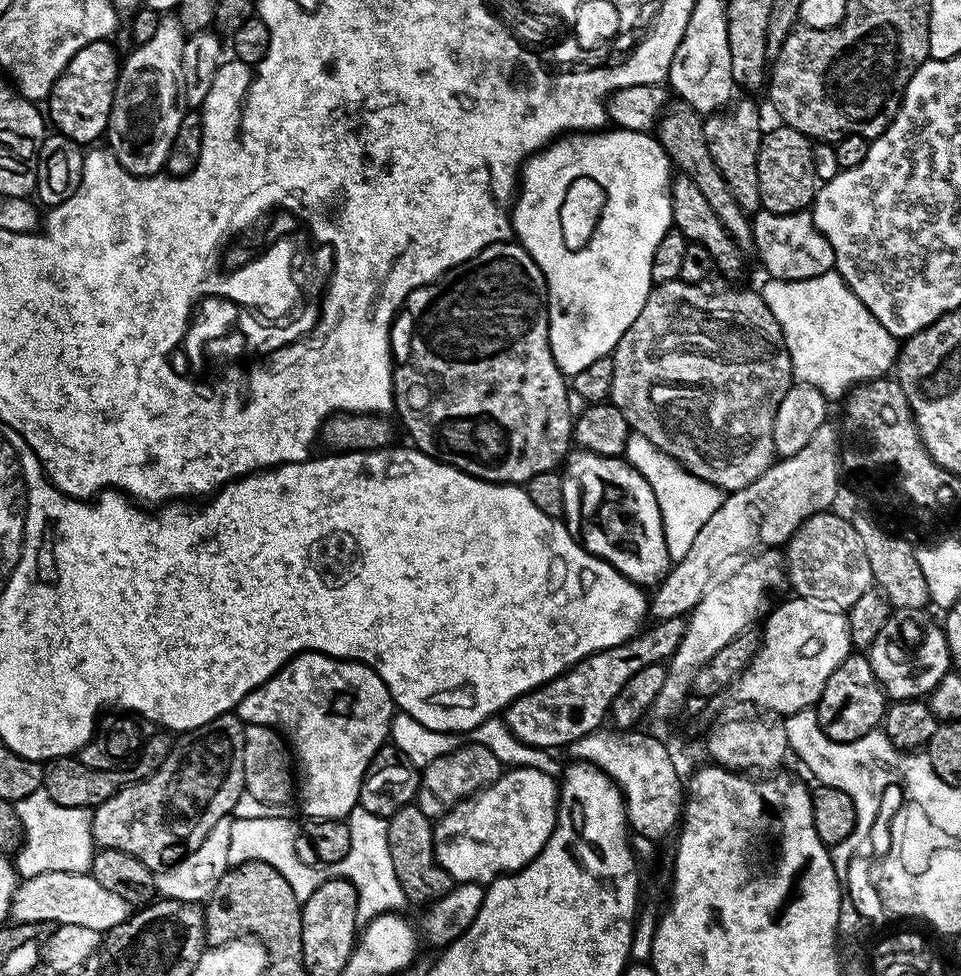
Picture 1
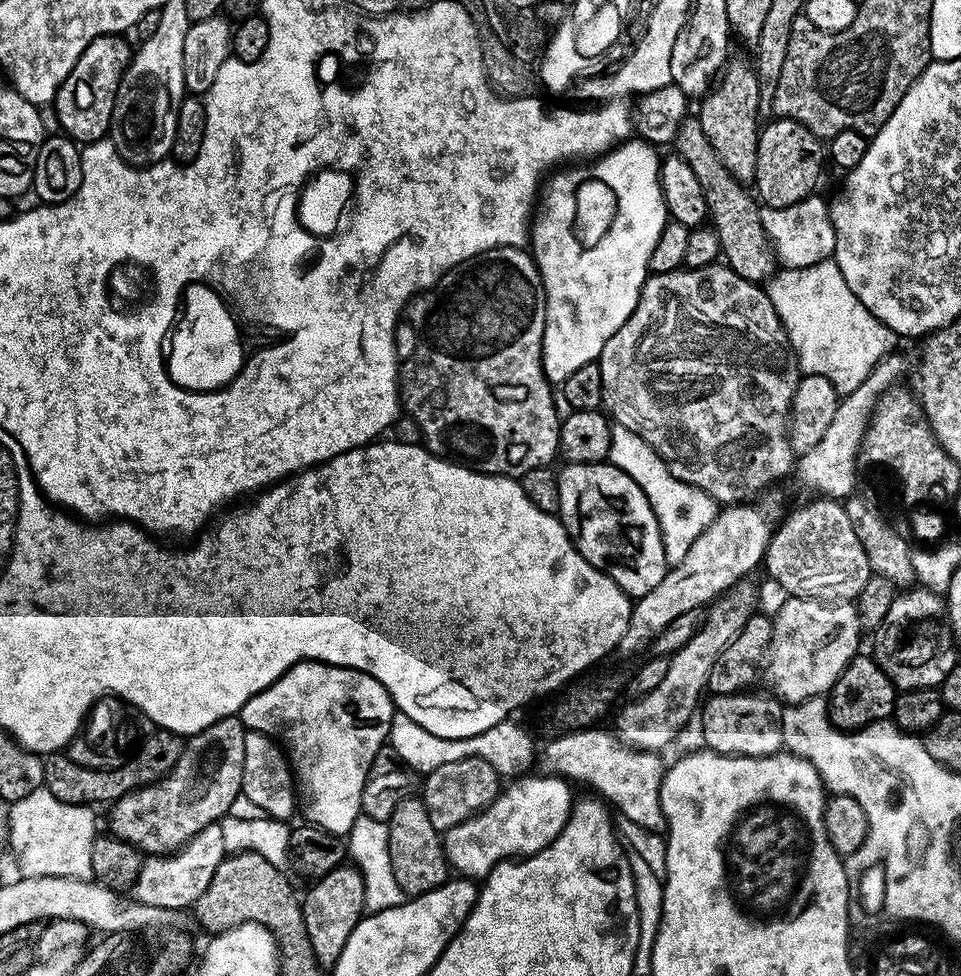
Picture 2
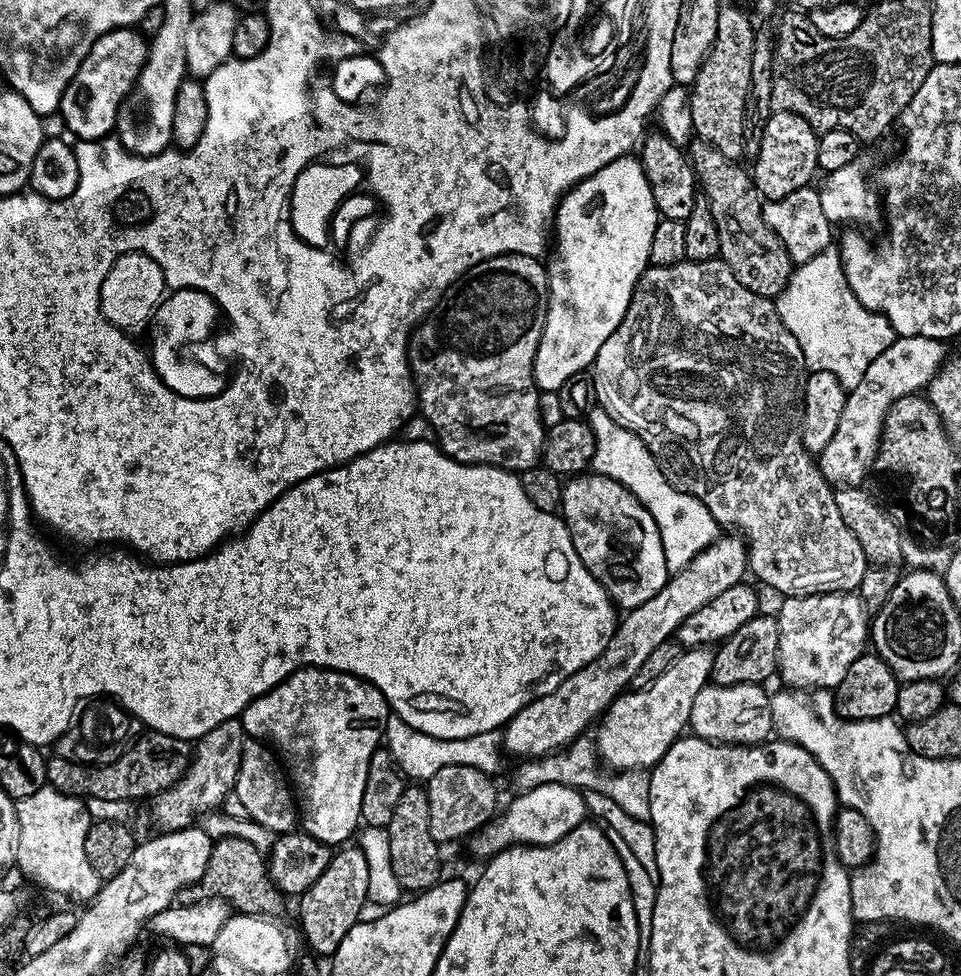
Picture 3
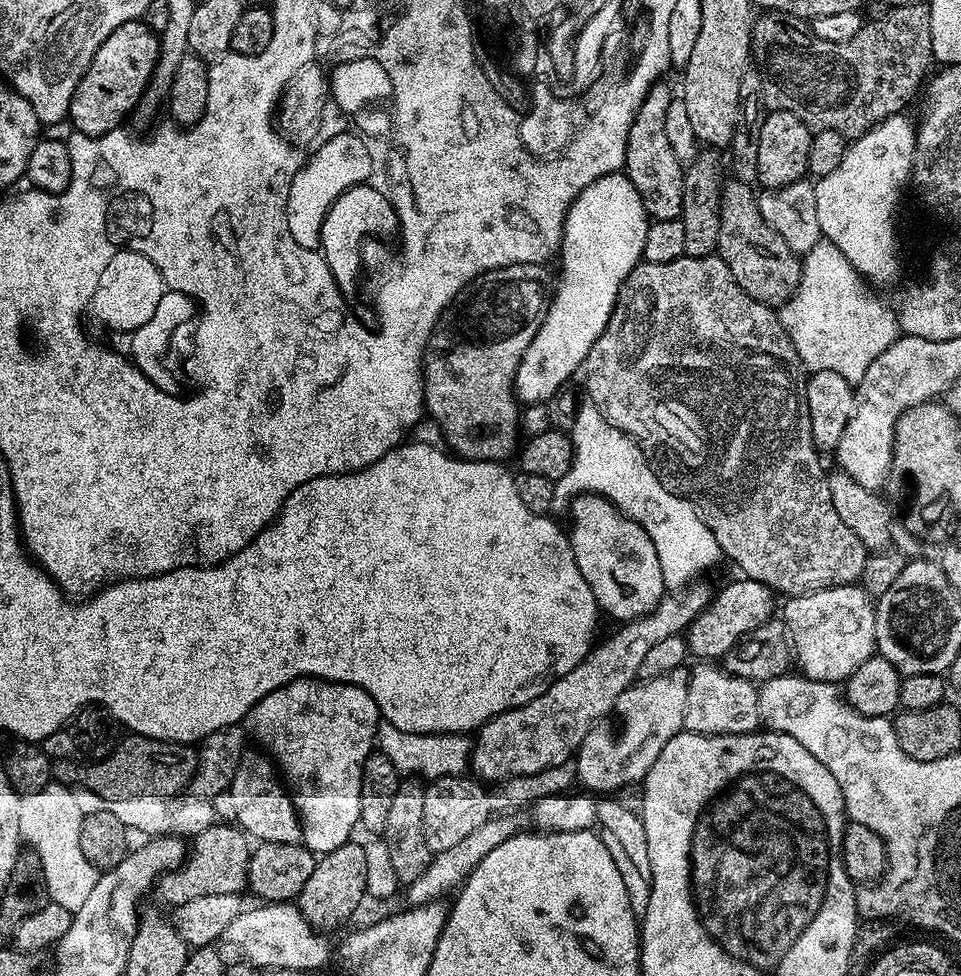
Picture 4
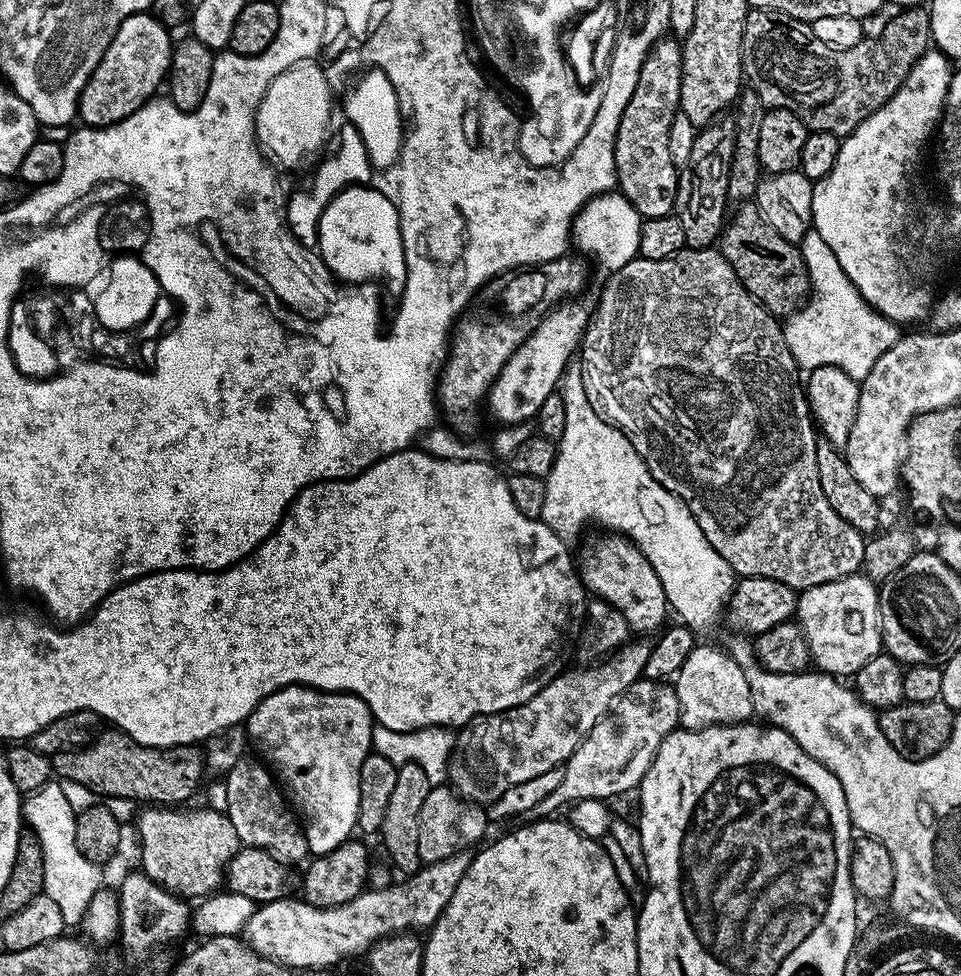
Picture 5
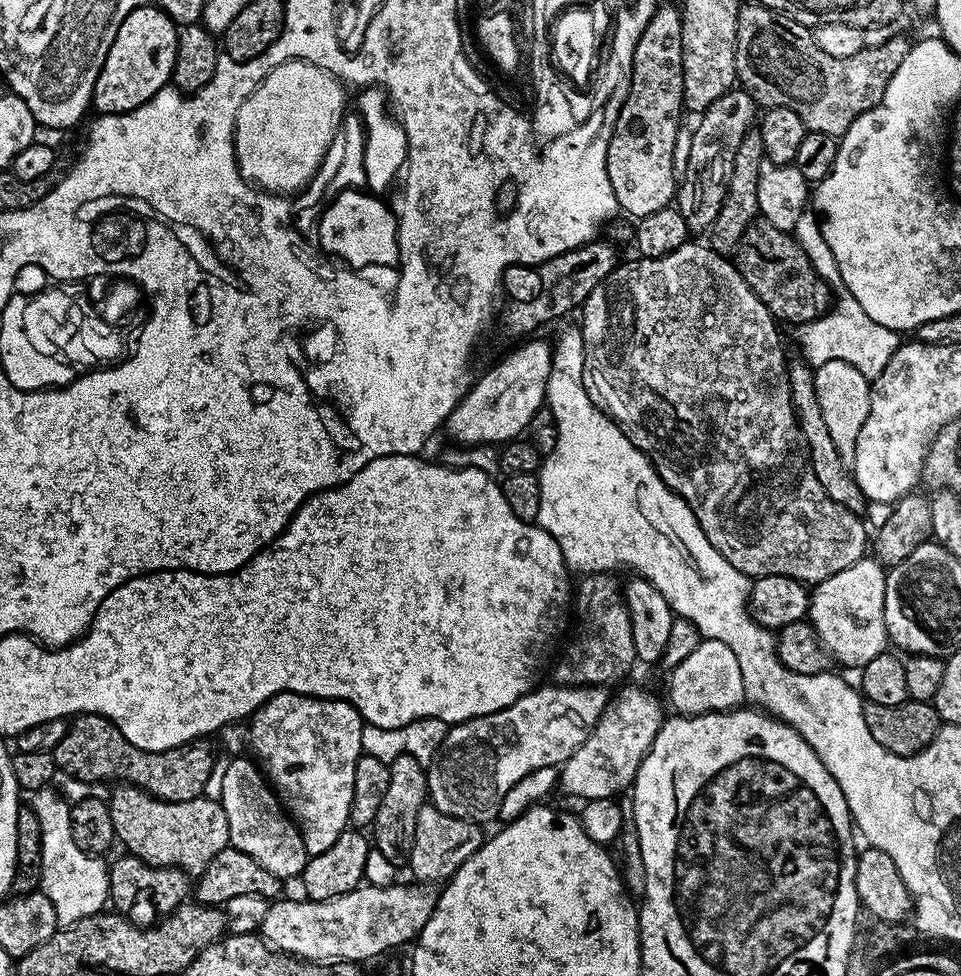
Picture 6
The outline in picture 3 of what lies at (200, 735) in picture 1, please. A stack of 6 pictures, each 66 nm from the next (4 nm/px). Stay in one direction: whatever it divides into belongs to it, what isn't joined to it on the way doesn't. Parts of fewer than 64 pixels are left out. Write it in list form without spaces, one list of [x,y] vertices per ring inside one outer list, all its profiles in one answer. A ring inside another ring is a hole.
[[[239,719],[218,722],[214,730],[202,734],[195,741],[192,750],[192,761],[174,786],[170,786],[165,792],[159,792],[151,797],[152,816],[156,819],[157,829],[165,832],[178,831],[180,828],[191,828],[205,814],[221,807],[224,799],[233,795],[236,779],[238,778],[238,766],[242,762],[242,750],[246,733]]]

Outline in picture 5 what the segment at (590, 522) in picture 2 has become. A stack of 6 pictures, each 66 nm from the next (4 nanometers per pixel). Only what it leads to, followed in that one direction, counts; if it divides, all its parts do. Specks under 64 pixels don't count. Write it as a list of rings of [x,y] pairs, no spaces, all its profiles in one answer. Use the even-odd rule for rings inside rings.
[[[600,534],[593,544],[588,544],[578,552],[578,571],[580,579],[593,597],[607,602],[616,608],[622,618],[626,618],[629,629],[636,634],[656,634],[665,627],[664,619],[670,616],[668,599],[662,590],[662,582],[658,582],[658,574],[654,574],[654,566],[638,550],[638,546],[626,536],[619,534]]]

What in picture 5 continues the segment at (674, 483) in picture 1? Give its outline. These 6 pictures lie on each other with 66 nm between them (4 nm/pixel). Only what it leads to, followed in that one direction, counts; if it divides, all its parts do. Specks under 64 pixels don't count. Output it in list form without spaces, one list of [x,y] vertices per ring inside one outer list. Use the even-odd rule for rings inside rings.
[[[579,363],[568,365],[562,377],[562,395],[569,410],[580,408],[580,444],[557,447],[556,462],[544,480],[546,502],[539,519],[565,542],[572,542],[587,524],[596,523],[609,533],[628,537],[654,566],[669,609],[675,615],[677,612],[683,623],[693,630],[721,623],[737,581],[726,558],[706,542],[696,515],[683,500],[652,477],[638,450],[627,449],[632,460],[612,460],[611,454],[604,452],[604,436],[617,435],[618,429],[589,400]]]

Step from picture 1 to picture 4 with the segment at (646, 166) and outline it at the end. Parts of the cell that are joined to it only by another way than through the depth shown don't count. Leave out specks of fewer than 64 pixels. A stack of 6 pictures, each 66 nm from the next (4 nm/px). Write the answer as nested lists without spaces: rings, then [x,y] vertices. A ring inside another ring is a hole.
[[[623,171],[612,172],[590,182],[590,186],[586,186],[586,190],[578,194],[564,219],[564,238],[558,249],[560,268],[564,271],[560,276],[560,285],[557,288],[555,285],[548,313],[544,315],[538,334],[534,334],[534,342],[526,346],[526,354],[522,354],[522,362],[516,371],[514,391],[517,401],[524,403],[525,400],[528,404],[536,404],[539,400],[551,401],[563,389],[560,387],[576,371],[581,371],[594,342],[602,334],[602,330],[606,330],[608,319],[616,309],[616,295],[620,292],[624,279],[641,263],[649,223],[650,217],[644,209],[642,198],[634,182],[630,182],[630,178],[624,175]]]

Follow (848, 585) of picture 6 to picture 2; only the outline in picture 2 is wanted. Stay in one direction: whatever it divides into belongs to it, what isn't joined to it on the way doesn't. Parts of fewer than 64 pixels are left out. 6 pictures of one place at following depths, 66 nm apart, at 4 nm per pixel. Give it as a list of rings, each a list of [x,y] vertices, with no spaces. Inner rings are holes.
[[[797,596],[785,601],[774,612],[766,676],[768,672],[771,695],[791,706],[831,692],[834,682],[838,682],[848,663],[861,651],[862,625],[852,602],[803,600]]]

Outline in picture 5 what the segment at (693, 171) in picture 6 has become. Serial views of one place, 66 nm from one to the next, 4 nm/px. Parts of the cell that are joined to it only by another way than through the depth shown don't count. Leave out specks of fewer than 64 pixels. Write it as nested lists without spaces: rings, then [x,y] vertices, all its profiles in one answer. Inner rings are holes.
[[[728,118],[717,119],[697,131],[690,158],[678,168],[674,215],[678,218],[678,222],[682,222],[685,249],[713,247],[723,233],[726,217],[730,212],[728,175],[730,158],[734,158],[736,125],[731,119],[724,119]]]

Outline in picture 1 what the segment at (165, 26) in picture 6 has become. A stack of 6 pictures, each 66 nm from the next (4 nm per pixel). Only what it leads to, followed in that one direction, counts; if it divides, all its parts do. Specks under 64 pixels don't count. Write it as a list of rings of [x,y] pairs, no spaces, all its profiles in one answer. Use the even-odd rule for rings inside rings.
[[[102,39],[82,46],[82,50],[70,58],[60,77],[53,82],[52,91],[46,97],[46,116],[51,123],[52,120],[56,123],[55,131],[81,146],[99,141],[96,139],[99,136],[101,139],[108,131],[116,80],[122,63],[121,57],[116,57],[115,50],[108,43],[107,39]]]

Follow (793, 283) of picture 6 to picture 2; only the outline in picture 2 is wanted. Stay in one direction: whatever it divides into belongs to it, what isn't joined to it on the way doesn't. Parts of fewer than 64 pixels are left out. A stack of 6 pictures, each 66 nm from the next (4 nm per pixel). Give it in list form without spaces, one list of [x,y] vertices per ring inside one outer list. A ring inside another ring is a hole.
[[[685,118],[681,122],[675,136],[674,152],[684,159],[690,170],[694,170],[698,183],[702,185],[708,220],[720,239],[723,263],[752,284],[763,285],[771,280],[778,271],[778,261],[766,230],[762,230],[761,205],[757,197],[740,181],[735,180],[726,166],[722,166],[718,154],[714,154],[714,146],[710,146],[710,138],[706,138],[702,131],[700,119]]]

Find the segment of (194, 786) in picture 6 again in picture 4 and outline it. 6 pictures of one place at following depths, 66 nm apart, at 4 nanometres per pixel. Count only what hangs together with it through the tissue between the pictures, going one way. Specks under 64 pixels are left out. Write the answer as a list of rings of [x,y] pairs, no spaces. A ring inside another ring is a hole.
[[[139,734],[125,735],[125,740],[115,745],[107,756],[101,760],[85,762],[83,759],[56,760],[52,766],[52,775],[55,783],[71,786],[73,789],[81,790],[85,788],[88,792],[93,792],[95,799],[124,799],[135,798],[139,795],[181,795],[191,785],[196,767],[200,761],[200,753],[191,743],[178,740],[156,740],[152,736],[142,736]]]

